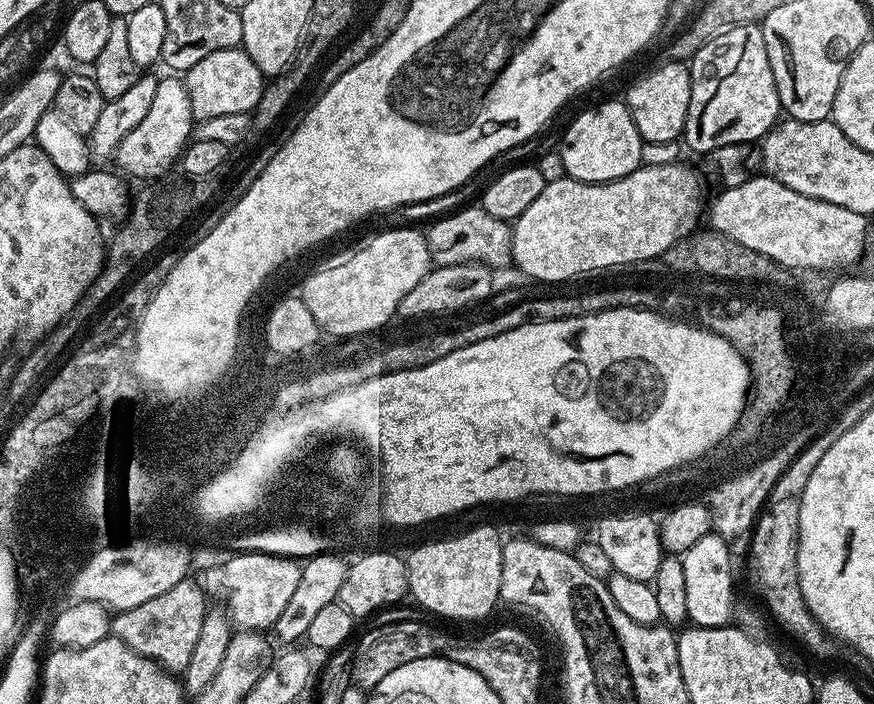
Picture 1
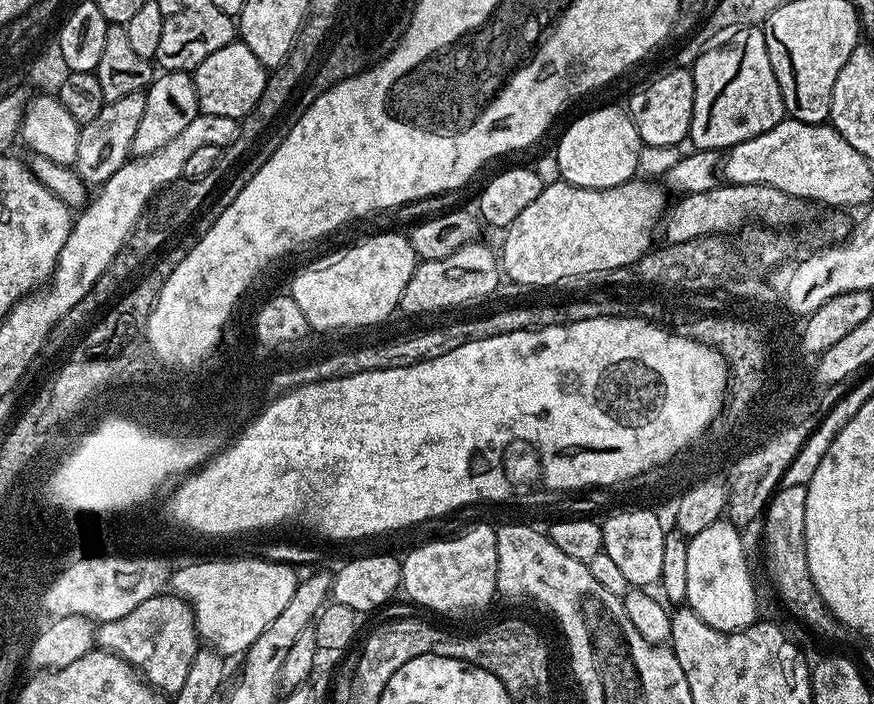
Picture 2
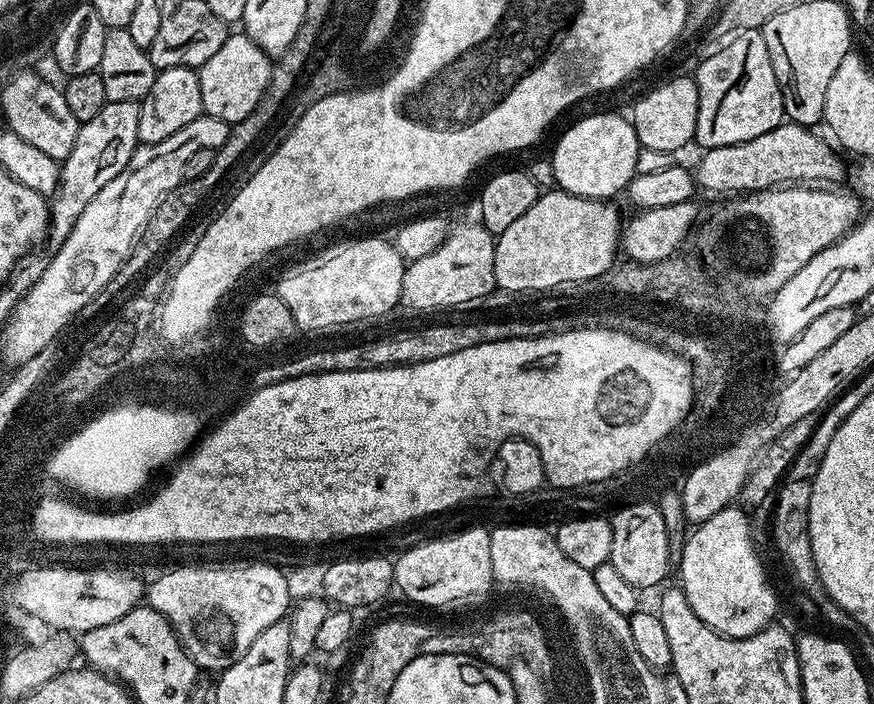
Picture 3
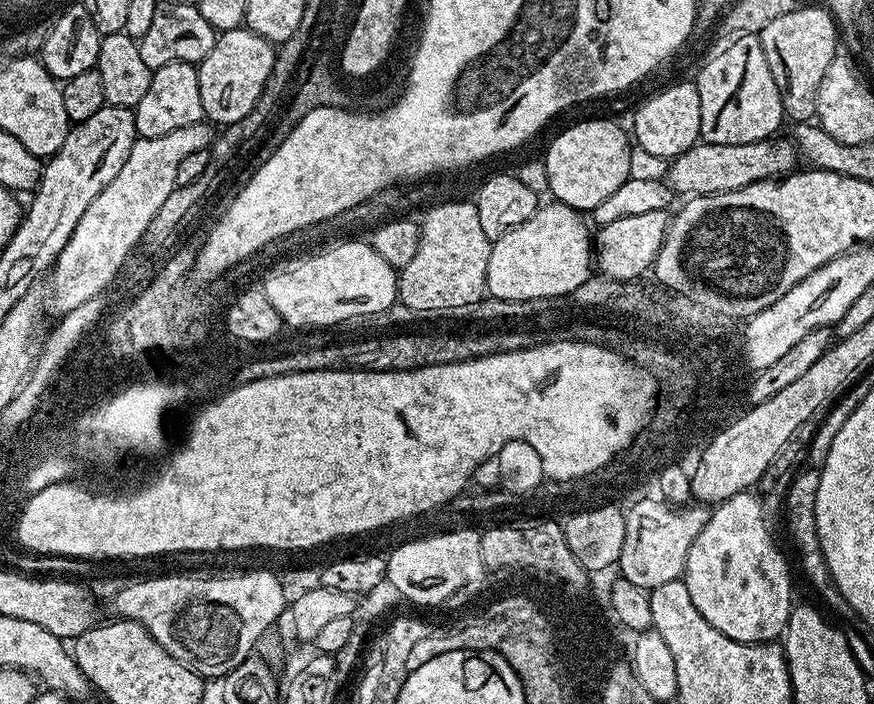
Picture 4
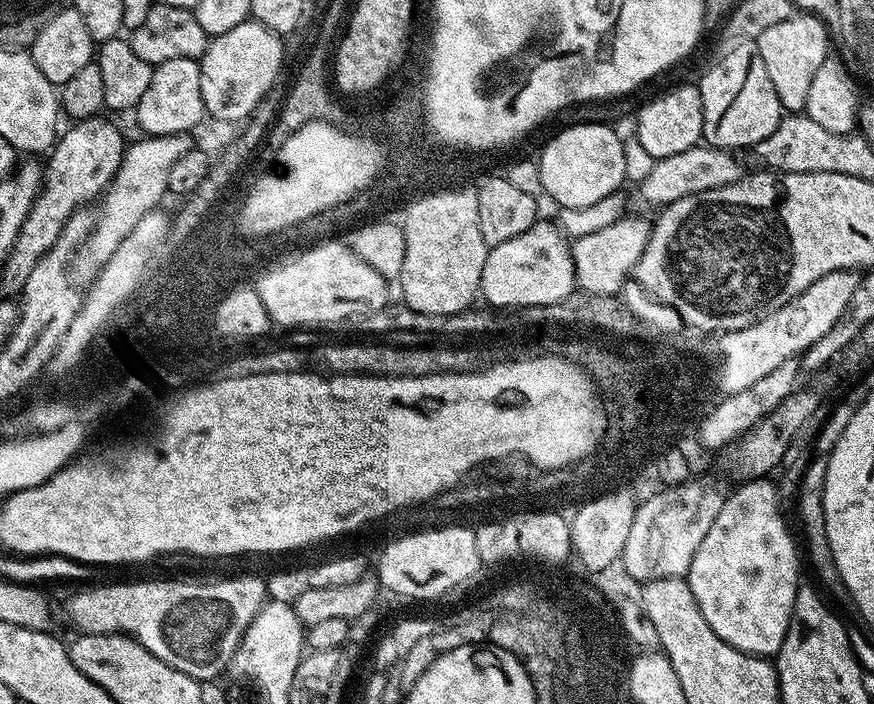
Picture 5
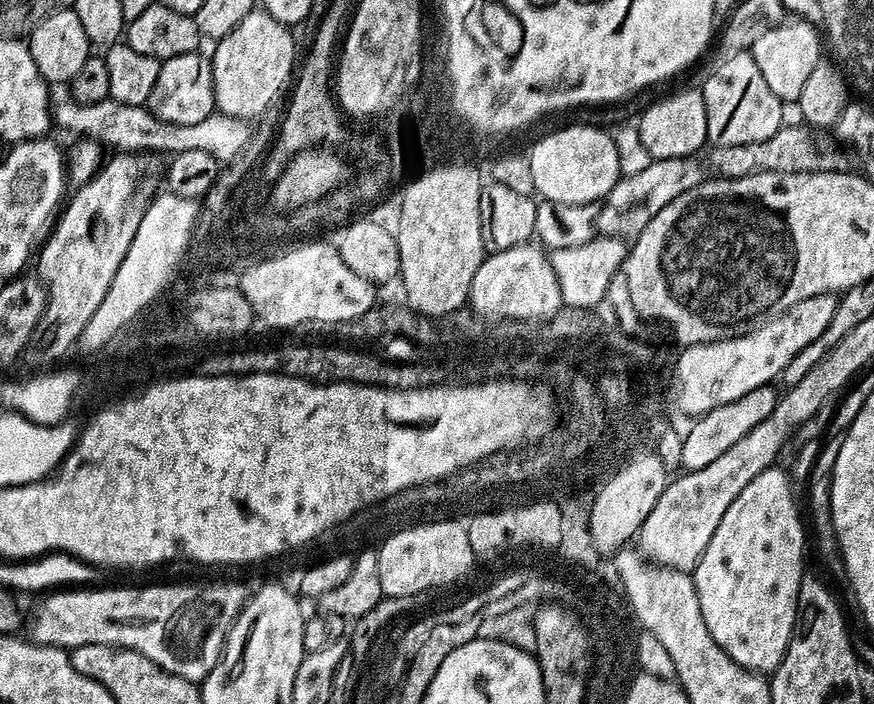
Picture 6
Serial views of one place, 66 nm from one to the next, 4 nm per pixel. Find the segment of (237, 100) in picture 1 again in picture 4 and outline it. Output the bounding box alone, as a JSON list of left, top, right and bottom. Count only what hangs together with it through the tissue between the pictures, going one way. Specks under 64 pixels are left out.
[196,26,276,126]

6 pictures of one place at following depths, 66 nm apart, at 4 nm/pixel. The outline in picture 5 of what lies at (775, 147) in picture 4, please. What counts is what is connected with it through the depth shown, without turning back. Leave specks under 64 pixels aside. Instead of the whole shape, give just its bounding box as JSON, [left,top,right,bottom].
[638,146,746,206]

